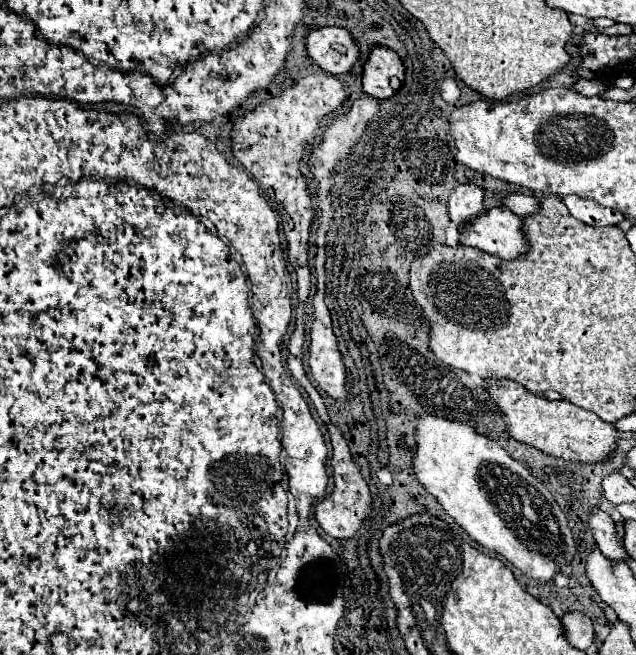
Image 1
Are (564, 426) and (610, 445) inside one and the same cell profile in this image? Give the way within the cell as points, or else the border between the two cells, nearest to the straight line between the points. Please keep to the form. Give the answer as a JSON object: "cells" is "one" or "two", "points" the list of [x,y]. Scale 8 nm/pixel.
{"cells":"one","points":[[585,431]]}

